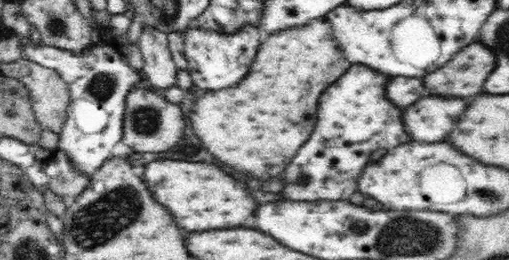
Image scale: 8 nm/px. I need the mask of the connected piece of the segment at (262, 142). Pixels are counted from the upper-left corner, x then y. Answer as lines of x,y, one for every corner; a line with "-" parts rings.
322,18
304,29
271,35
259,46
254,61
248,65
250,71
246,77
228,88
206,90
202,97
192,103
188,123
208,153
246,177
270,179
280,175
284,165
296,156
312,133
318,95
348,71
348,63
340,57
340,53
336,53
336,43
332,41
328,23

